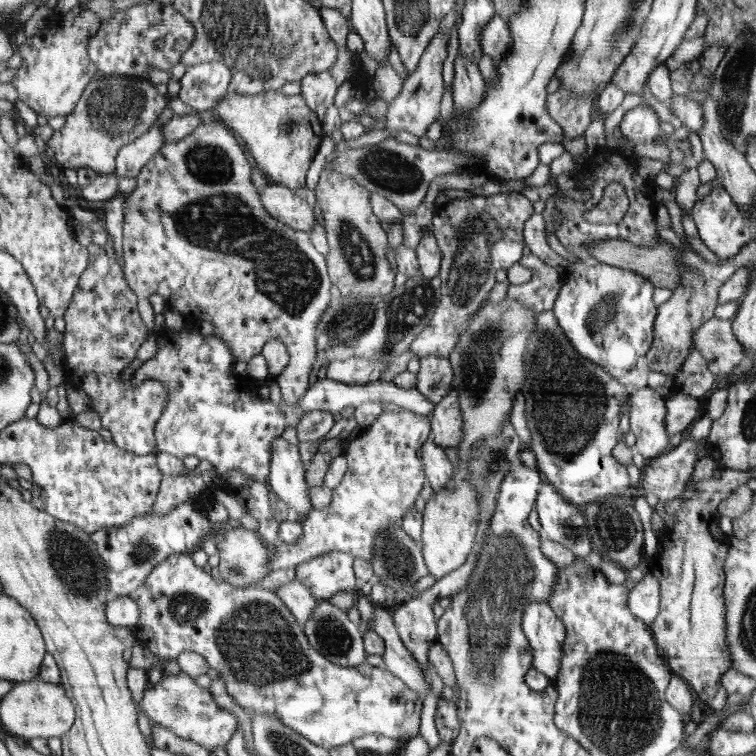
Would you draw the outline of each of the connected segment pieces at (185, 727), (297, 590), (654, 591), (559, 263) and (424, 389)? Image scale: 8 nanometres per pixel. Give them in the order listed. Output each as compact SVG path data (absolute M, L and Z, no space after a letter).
M165 671L162 675L157 673L152 681L147 679L144 696L139 703L140 708L142 708L142 711L146 714L152 725L168 727L179 737L197 742L202 748L208 750L208 752L214 750L216 747L225 747L236 730L236 726L238 725L237 718L218 706L209 689L200 687L194 681L195 679L191 675L184 672L178 675L167 675Z
M296 580L279 586L275 592L288 610L295 616L296 622L303 628L307 618L312 616L319 599L312 596L310 589Z
M648 573L641 582L631 590L628 597L628 609L636 618L641 619L646 626L658 616L660 610L660 583Z
M533 212L523 226L523 240L525 244L531 248L531 252L538 256L540 260L556 268L560 278L572 277L574 271L570 269L569 262L550 249L550 245L546 241L546 233L544 217Z
M426 356L420 359L416 388L422 396L437 405L451 390L453 368L449 358Z

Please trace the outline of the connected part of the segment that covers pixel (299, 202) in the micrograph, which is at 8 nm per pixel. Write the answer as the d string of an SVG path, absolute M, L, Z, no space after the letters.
M268 184L260 194L267 211L280 219L280 222L304 232L314 228L314 211L303 194L276 184Z

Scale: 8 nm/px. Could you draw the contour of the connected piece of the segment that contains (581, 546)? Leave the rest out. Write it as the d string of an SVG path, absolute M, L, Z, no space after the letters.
M545 482L540 488L535 510L540 520L540 532L547 539L572 550L578 558L586 558L594 552L587 520L574 503L568 503L556 491L552 483Z

